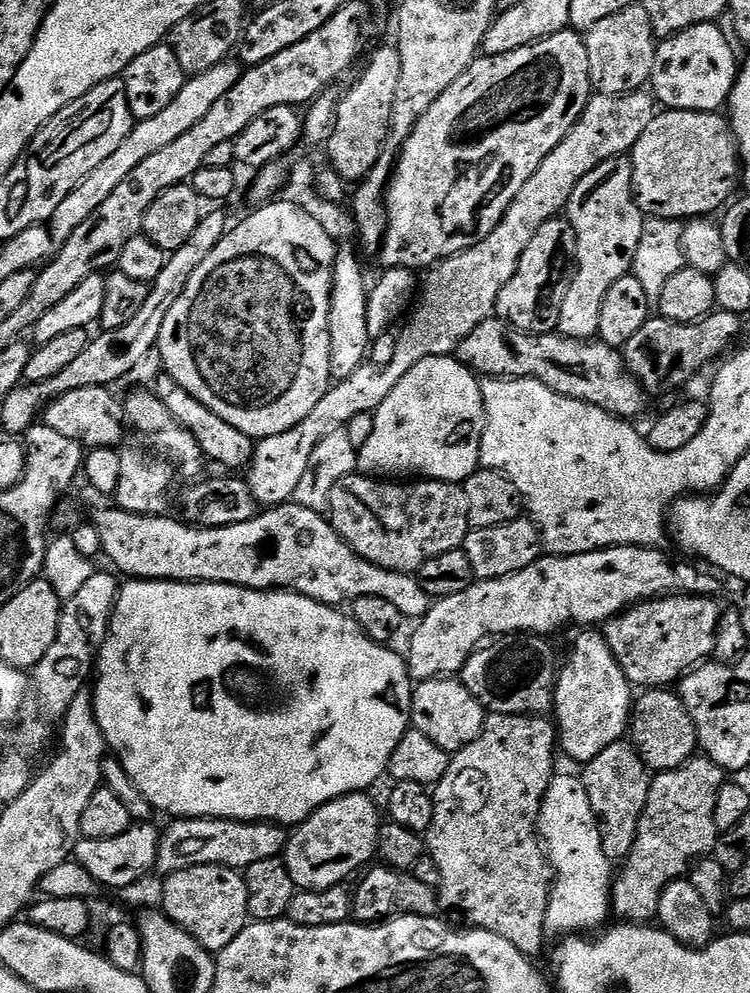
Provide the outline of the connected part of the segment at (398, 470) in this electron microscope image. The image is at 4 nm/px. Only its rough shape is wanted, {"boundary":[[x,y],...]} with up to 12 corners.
{"boundary":[[426,358],[386,394],[359,475],[460,484],[480,467],[480,380]]}

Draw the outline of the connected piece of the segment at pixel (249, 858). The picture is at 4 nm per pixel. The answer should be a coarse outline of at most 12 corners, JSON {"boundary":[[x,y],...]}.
{"boundary":[[176,818],[160,833],[161,877],[243,870],[283,853],[281,825]]}

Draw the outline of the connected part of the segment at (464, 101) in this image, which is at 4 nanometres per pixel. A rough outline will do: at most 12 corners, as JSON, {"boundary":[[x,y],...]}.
{"boundary":[[585,37],[481,55],[422,114],[385,269],[502,222],[592,99]]}

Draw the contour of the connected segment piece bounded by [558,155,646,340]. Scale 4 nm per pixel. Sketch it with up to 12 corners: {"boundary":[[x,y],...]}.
{"boundary":[[631,159],[574,186],[574,282],[558,332],[598,333],[610,286],[631,273],[646,217]]}

